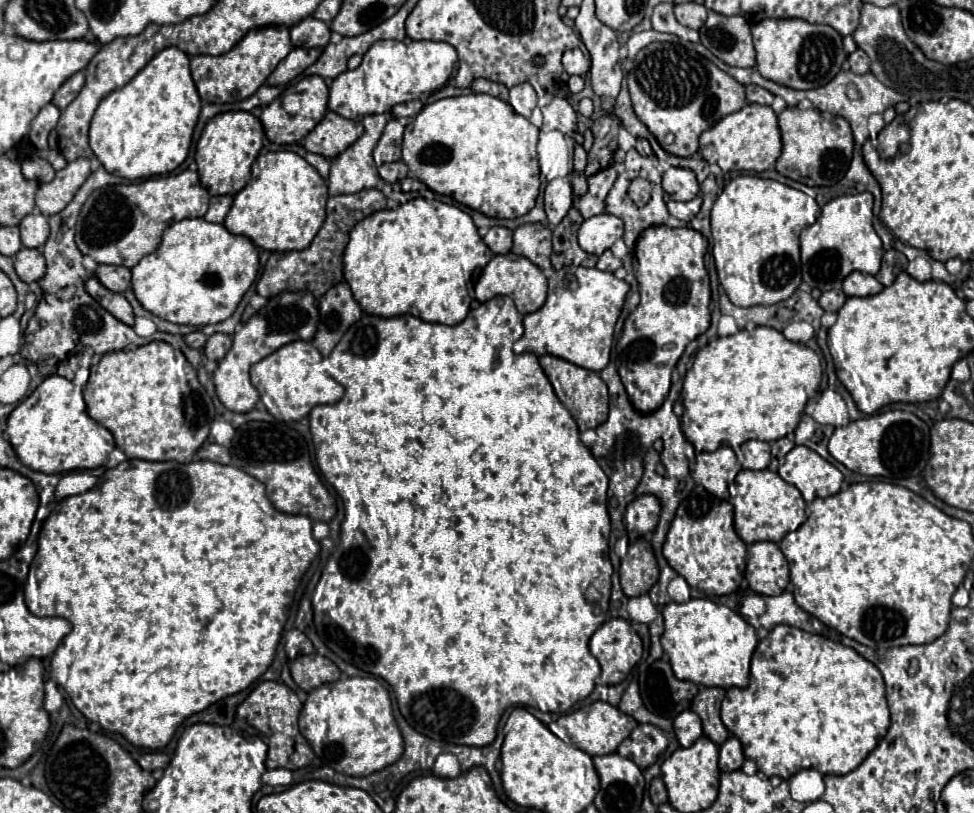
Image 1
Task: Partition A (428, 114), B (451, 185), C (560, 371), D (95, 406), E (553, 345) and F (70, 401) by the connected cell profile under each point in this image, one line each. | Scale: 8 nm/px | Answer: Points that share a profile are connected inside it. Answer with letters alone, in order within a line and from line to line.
A B
C
D
E
F

